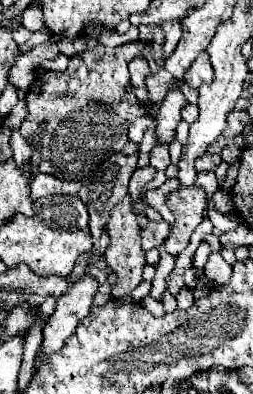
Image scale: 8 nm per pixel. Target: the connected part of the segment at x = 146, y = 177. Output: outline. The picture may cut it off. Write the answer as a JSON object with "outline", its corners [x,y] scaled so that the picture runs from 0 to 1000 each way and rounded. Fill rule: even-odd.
{"outline":[[[581,421],[581,426],[549,426],[549,431],[534,431],[534,437],[526,437],[518,467],[510,467],[510,492],[518,492],[526,513],[542,508],[549,487],[565,482],[565,472],[573,472],[589,457],[605,457],[605,452],[613,452],[613,437],[621,437],[621,431],[613,431],[605,421]]]}

